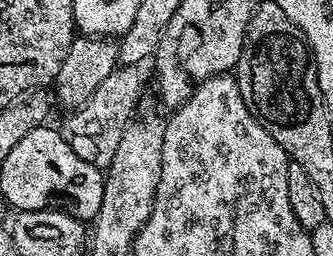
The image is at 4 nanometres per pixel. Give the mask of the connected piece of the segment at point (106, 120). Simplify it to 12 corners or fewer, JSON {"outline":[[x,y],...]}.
{"outline":[[120,65],[62,124],[74,155],[107,170],[141,108],[144,72]]}

